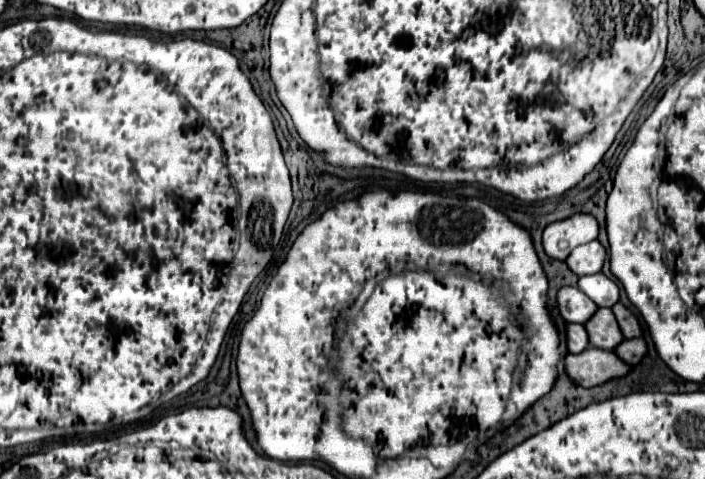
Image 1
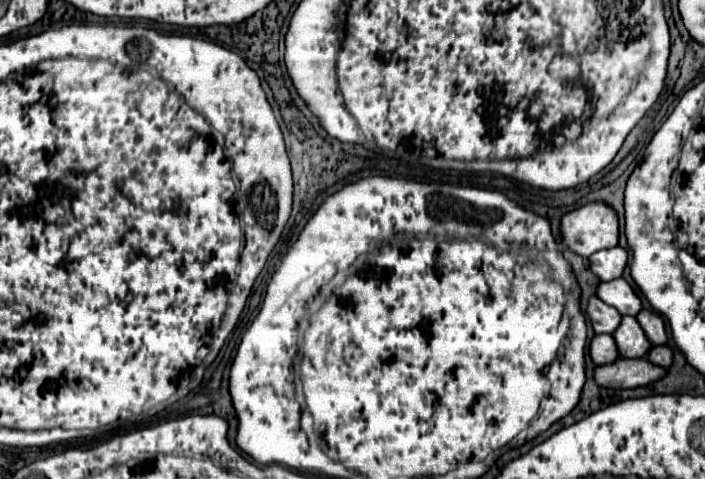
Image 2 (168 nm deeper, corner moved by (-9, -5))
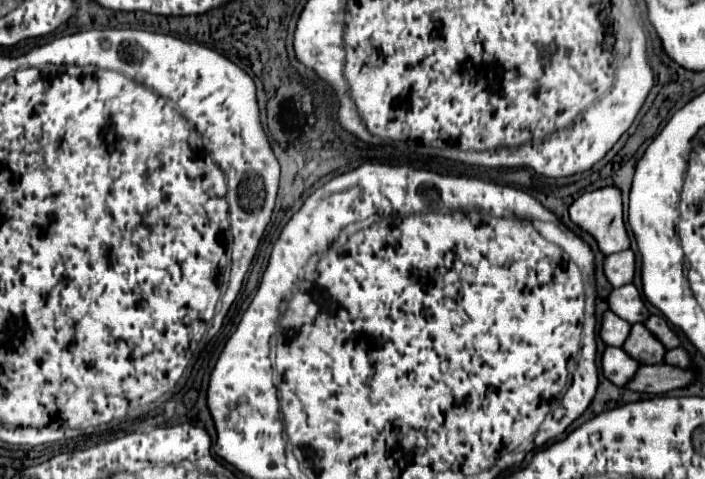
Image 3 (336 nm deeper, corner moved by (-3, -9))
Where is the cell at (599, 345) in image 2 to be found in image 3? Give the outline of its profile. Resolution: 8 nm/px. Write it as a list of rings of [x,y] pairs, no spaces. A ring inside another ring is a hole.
[[[606,347],[604,355],[602,355],[602,371],[618,387],[628,385],[634,379],[638,367],[640,367],[640,363],[636,359],[632,359],[624,349]]]

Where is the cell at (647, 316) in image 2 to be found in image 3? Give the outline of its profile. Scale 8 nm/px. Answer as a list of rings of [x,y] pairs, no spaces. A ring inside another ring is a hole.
[[[652,315],[652,317],[648,317],[648,321],[644,323],[662,343],[664,343],[664,347],[666,349],[674,349],[674,347],[678,347],[680,345],[680,337],[678,337],[678,333],[668,325],[668,321],[664,319],[664,317],[660,317],[660,315]]]

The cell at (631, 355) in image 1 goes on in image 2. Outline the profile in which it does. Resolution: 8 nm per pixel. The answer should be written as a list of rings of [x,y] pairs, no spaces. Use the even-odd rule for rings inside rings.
[[[652,347],[648,353],[646,353],[646,359],[658,367],[668,367],[672,363],[672,351],[670,347]]]

